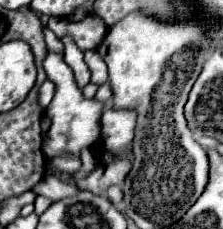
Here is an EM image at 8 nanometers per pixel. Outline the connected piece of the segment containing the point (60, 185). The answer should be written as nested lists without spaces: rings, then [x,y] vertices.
[[[44,175],[44,179],[40,179],[40,183],[36,183],[36,187],[32,189],[36,195],[44,195],[52,201],[60,201],[68,195],[78,193],[78,187],[64,183],[62,179],[58,179],[56,175]]]

